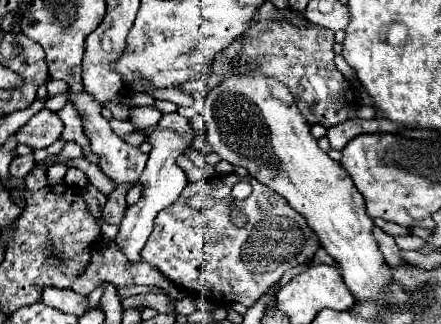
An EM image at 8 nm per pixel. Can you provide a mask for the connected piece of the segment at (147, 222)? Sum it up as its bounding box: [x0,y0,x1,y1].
[116,129,194,261]

